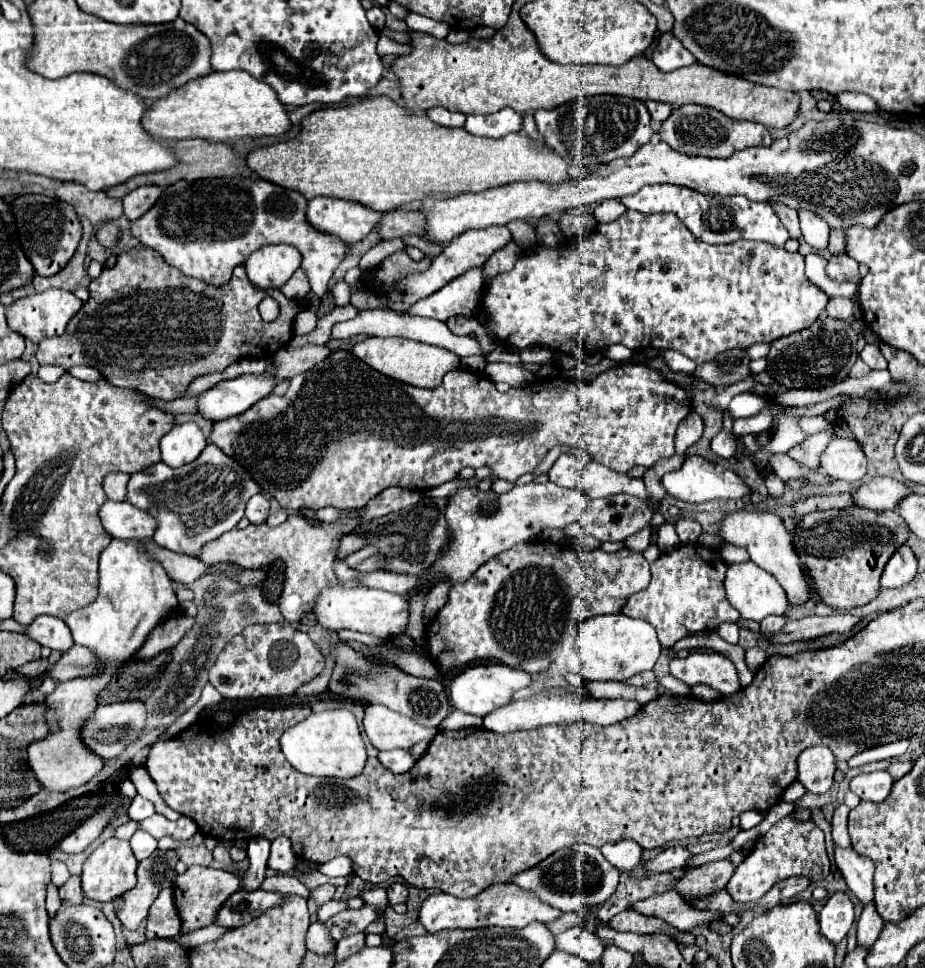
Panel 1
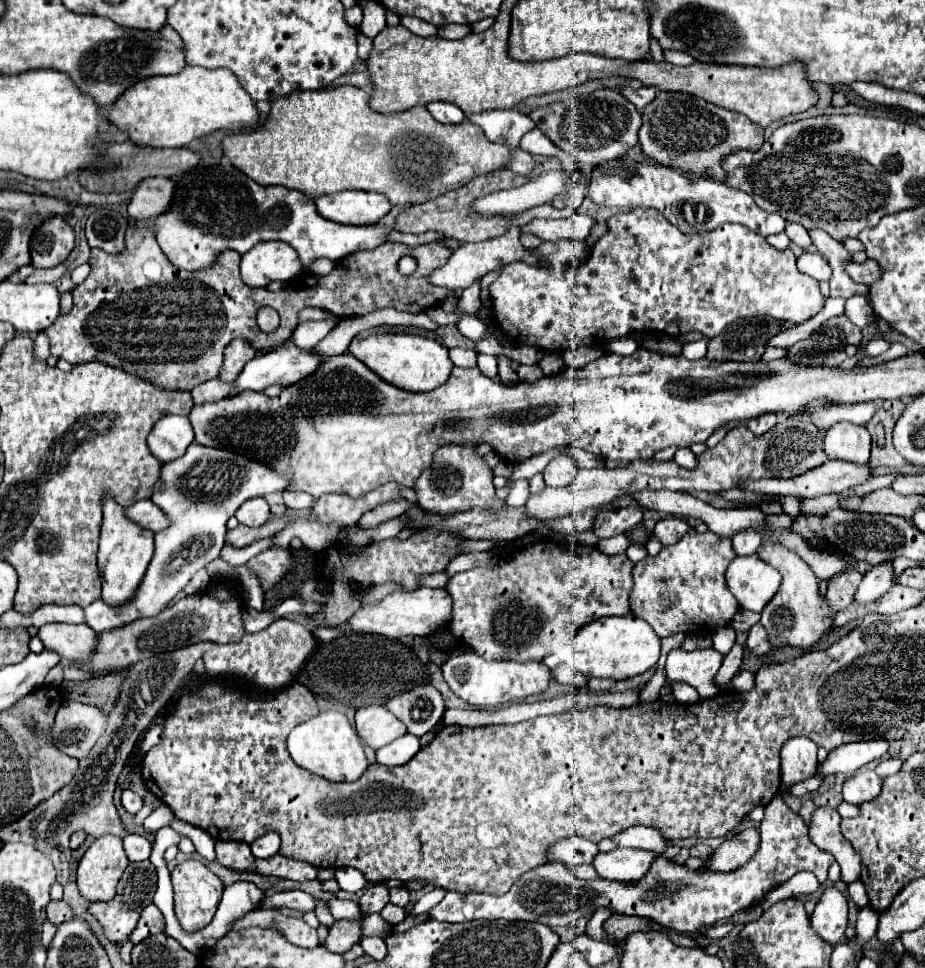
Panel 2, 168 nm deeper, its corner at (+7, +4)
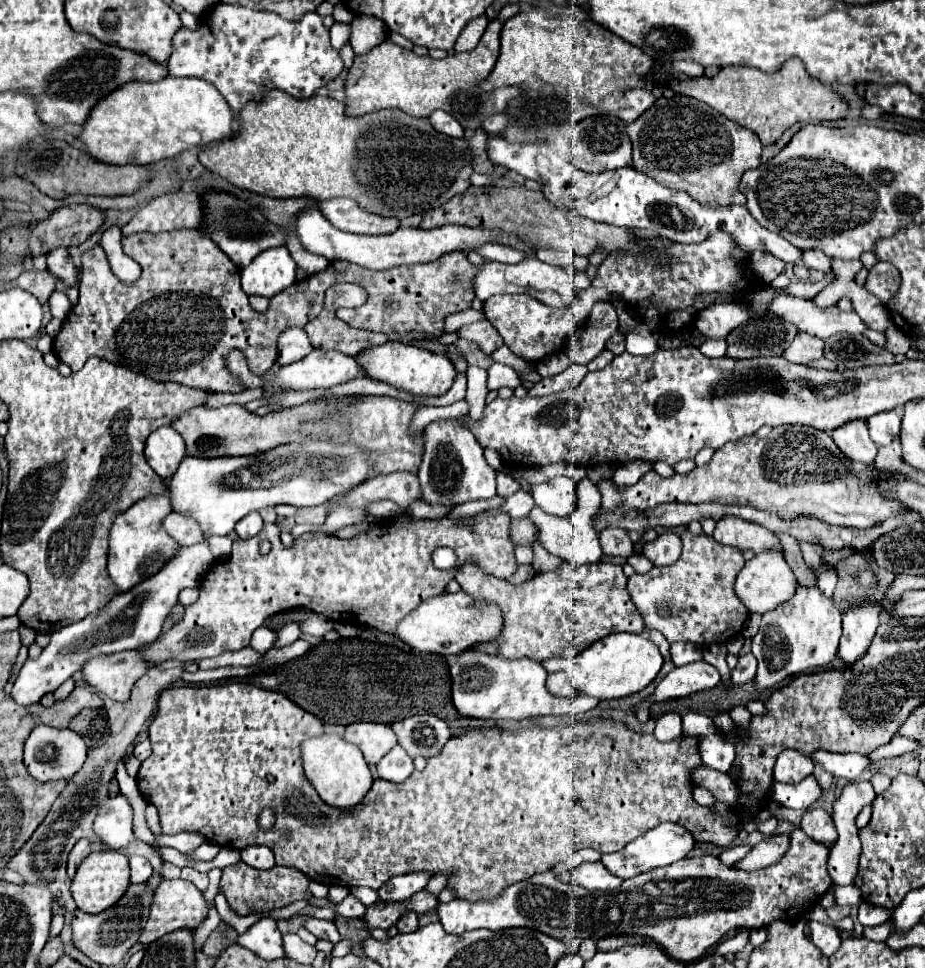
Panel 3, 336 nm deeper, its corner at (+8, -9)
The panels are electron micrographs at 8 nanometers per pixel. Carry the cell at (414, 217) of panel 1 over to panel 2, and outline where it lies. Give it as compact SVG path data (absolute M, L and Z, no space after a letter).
M496 170L494 174L488 176L478 176L472 182L450 190L448 194L442 194L434 200L428 200L424 204L414 204L408 210L402 210L396 216L394 228L398 232L410 232L410 234L424 234L424 232L440 232L446 238L456 238L458 242L480 242L480 240L488 240L494 238L502 232L506 232L508 220L510 218L466 218L466 210L470 210L470 202L472 198L478 198L478 194L490 194L490 190L506 190L510 186L520 186L526 178L530 176L518 176L512 170Z

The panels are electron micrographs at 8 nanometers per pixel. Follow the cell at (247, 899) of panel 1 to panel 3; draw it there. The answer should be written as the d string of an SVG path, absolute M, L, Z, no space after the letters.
M311 917L311 919L305 923L305 929L311 931L317 939L327 939L327 941L331 941L333 945L341 941L341 935L339 935L335 923L331 923L331 921L321 921L321 919Z

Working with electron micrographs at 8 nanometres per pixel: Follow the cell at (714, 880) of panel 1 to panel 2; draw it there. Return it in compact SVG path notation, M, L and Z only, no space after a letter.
M746 828L732 838L726 838L722 846L718 846L708 864L706 870L712 872L732 872L746 864L750 856L758 850L758 830L756 828Z

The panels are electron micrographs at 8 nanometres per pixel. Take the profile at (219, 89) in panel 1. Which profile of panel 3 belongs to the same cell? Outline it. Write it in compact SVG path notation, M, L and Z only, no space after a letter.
M165 77L155 83L125 83L97 101L97 107L91 109L87 123L83 123L83 131L79 139L85 143L85 151L89 157L107 163L107 165L149 165L161 159L173 159L181 151L197 147L205 147L213 141L221 141L233 135L233 111L221 99L221 93L207 81L195 77Z

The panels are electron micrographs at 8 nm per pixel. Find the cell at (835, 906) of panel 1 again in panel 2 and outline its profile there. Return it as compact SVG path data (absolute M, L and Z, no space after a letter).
M830 886L820 896L814 914L810 916L814 932L822 936L822 940L830 942L832 946L842 942L844 930L848 924L848 900L846 896L836 888Z

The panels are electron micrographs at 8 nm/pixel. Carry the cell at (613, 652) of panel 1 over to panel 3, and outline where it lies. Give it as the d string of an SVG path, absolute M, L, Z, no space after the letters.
M613 633L591 647L587 647L577 657L577 671L573 677L573 685L579 693L595 697L599 701L607 699L621 699L645 689L661 671L663 657L659 649L649 641L647 635L633 635L633 633Z

